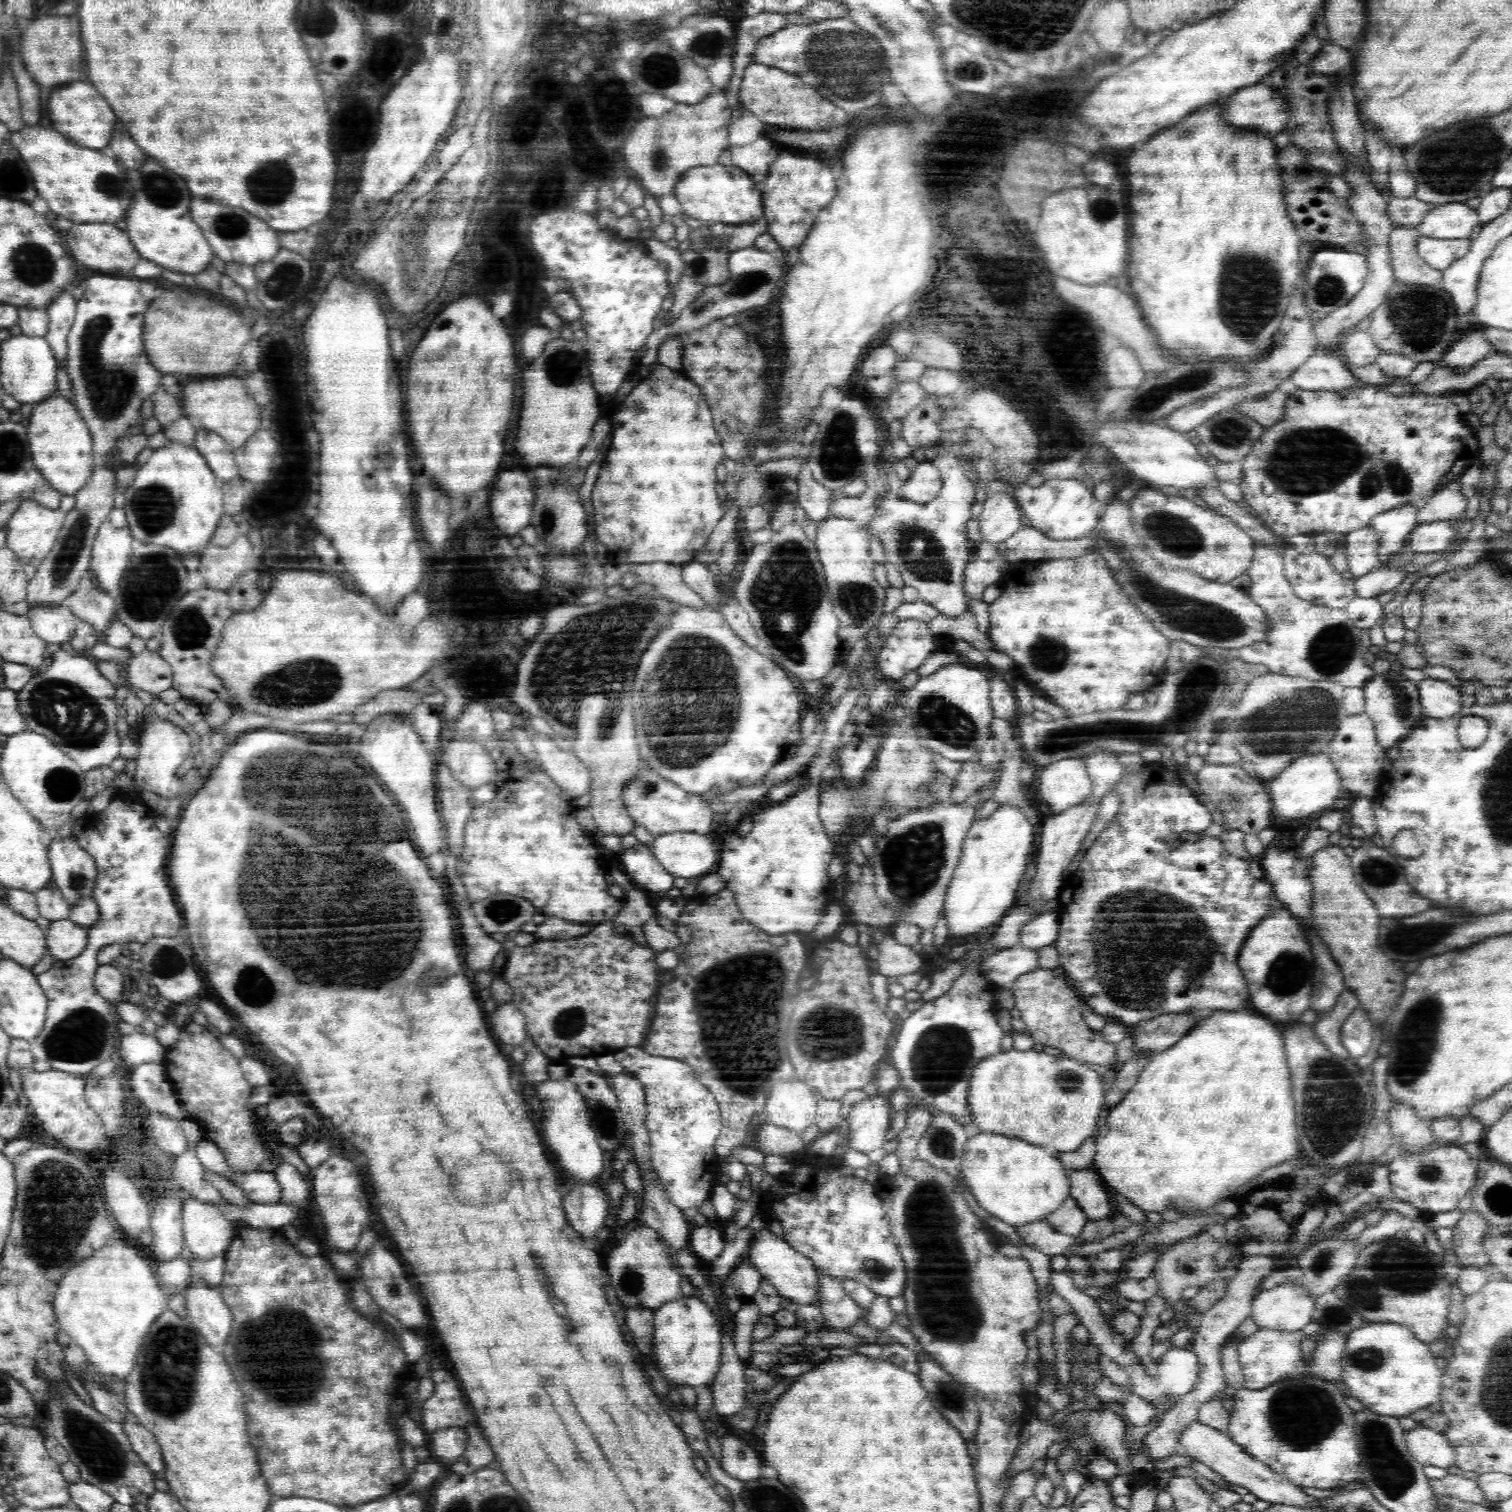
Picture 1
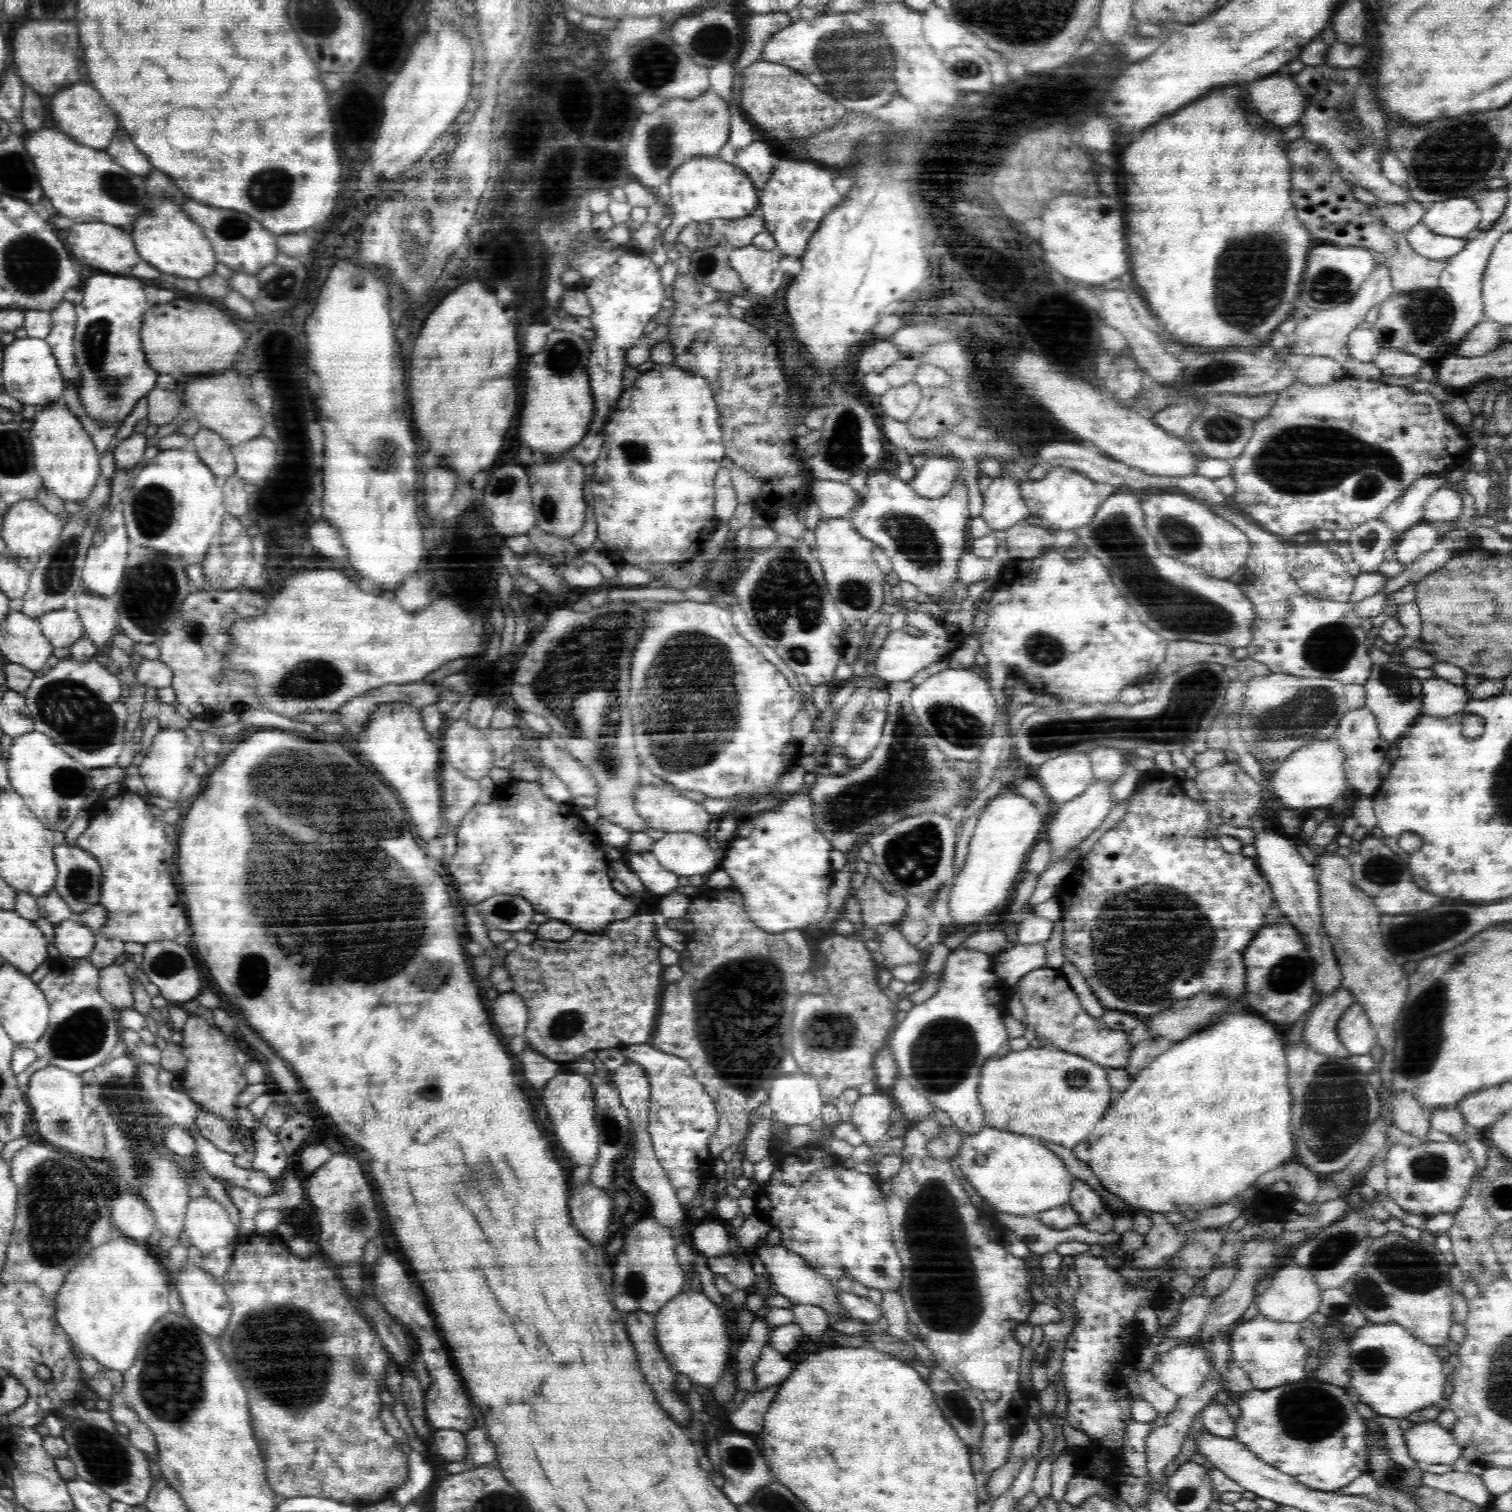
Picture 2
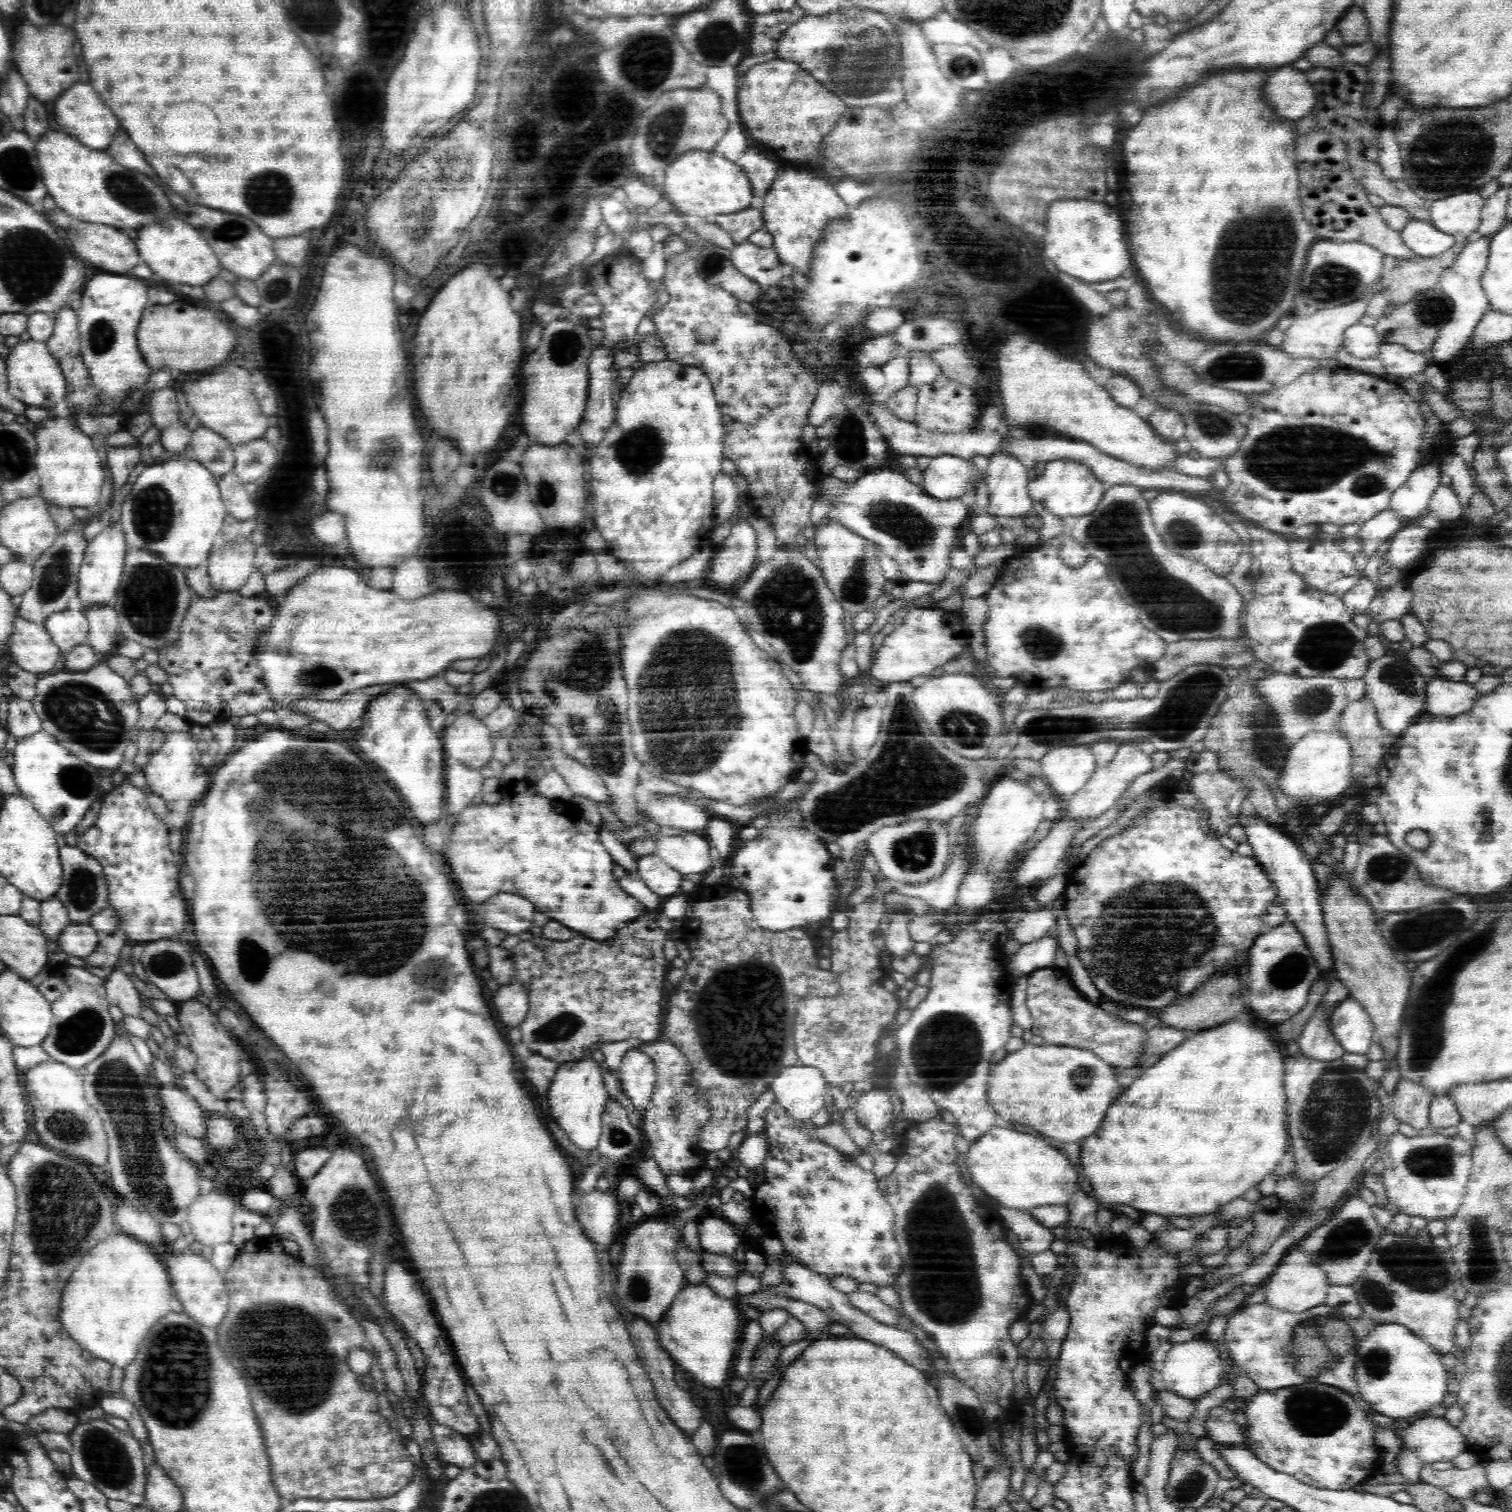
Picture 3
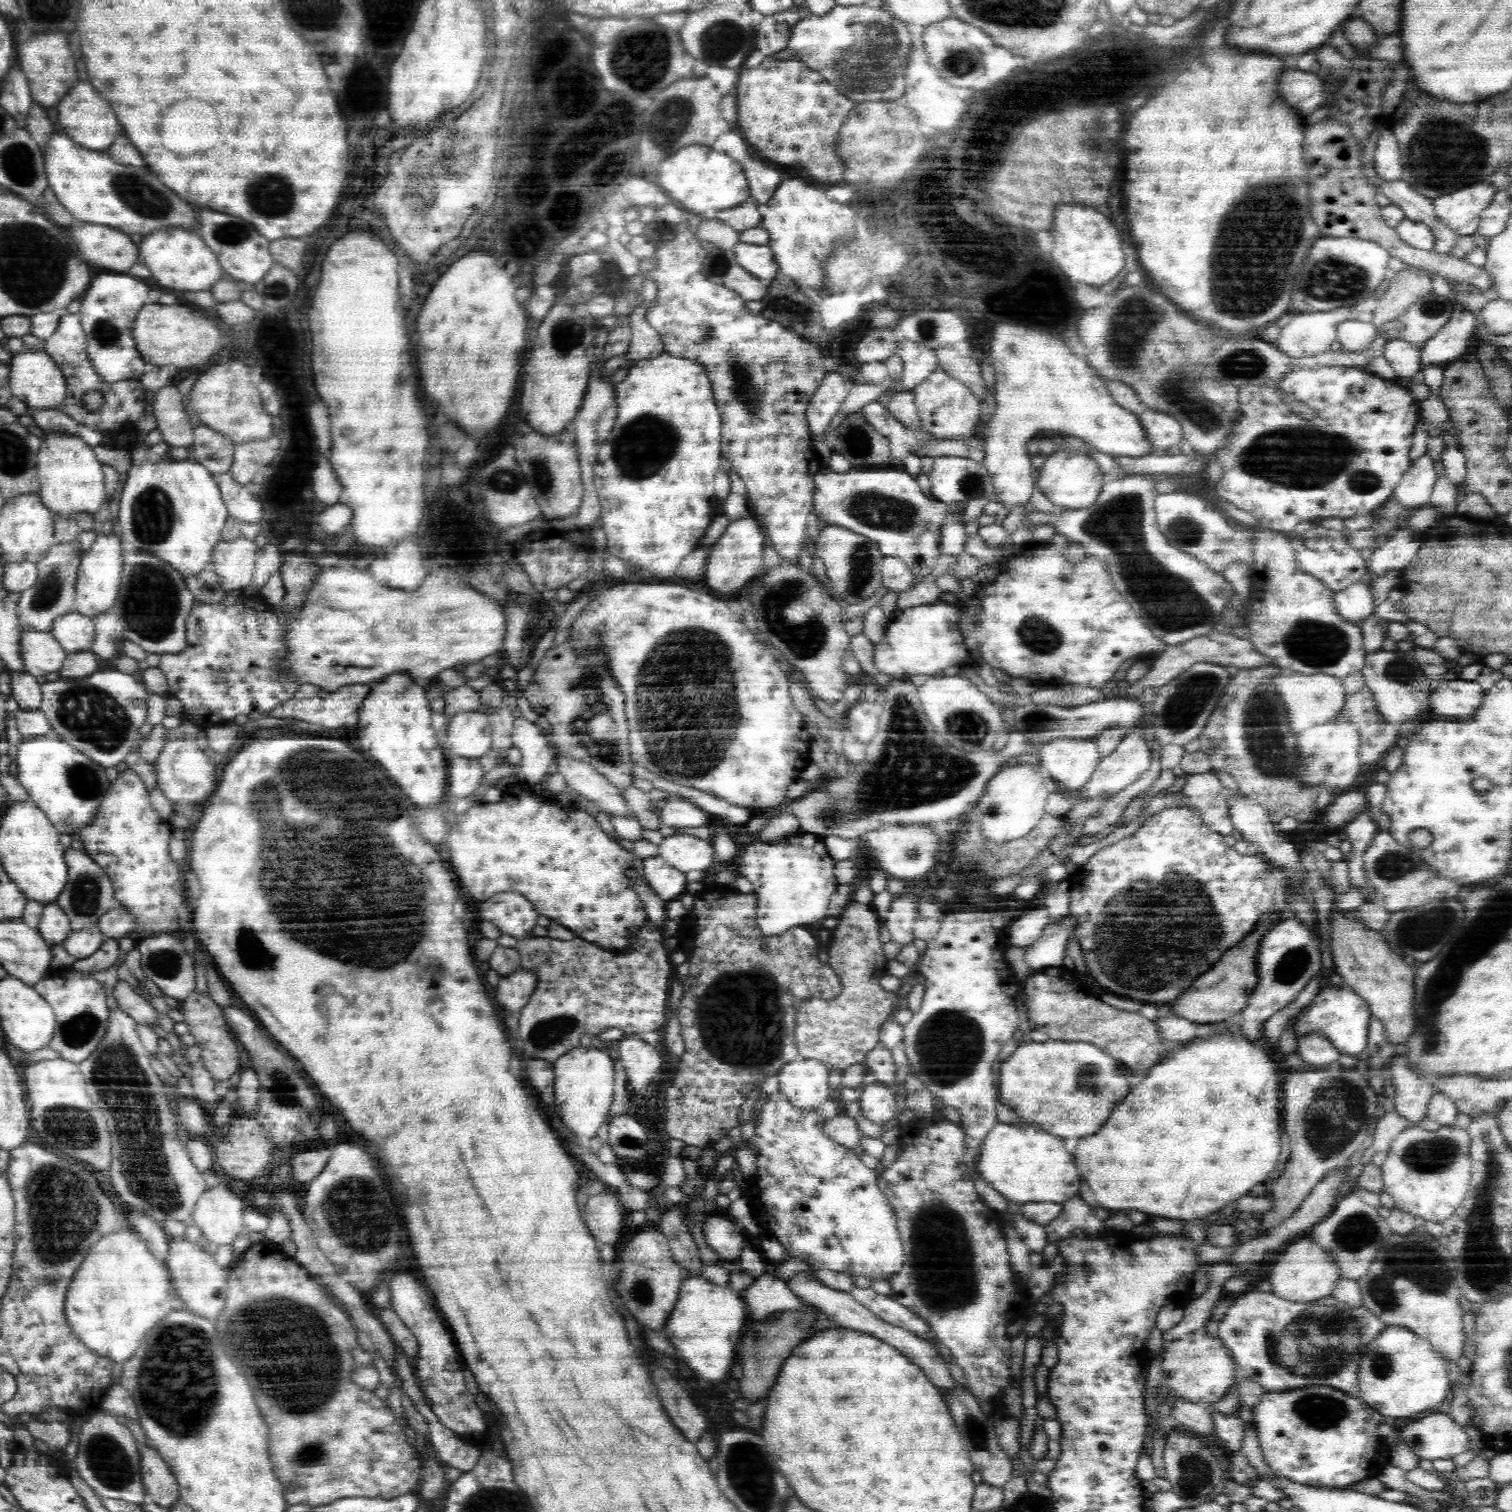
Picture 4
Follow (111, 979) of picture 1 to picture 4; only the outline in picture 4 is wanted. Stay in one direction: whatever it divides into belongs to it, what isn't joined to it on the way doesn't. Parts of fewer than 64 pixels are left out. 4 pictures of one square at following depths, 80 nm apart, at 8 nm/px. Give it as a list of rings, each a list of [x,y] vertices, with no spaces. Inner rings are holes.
[[[118,979],[112,990],[112,998],[118,1003],[120,1011],[130,1016],[137,1024],[152,1028],[158,1026],[158,1012],[139,991],[134,992],[134,988],[128,982]]]

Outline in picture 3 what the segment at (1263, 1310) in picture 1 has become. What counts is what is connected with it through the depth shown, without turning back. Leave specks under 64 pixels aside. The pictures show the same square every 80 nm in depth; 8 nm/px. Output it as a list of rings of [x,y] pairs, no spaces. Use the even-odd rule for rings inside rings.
[[[1298,1245],[1297,1249],[1283,1256],[1274,1272],[1267,1279],[1265,1303],[1268,1306],[1273,1306],[1276,1310],[1306,1312],[1326,1300],[1330,1286],[1327,1280],[1326,1273],[1322,1272],[1319,1265]]]

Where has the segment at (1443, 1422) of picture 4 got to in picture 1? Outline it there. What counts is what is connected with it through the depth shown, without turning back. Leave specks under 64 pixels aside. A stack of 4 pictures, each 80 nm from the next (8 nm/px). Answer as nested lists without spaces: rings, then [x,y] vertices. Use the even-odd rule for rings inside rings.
[[[1418,1426],[1406,1432],[1405,1441],[1411,1455],[1424,1466],[1448,1468],[1455,1463],[1454,1447],[1448,1442],[1442,1431],[1427,1426]]]

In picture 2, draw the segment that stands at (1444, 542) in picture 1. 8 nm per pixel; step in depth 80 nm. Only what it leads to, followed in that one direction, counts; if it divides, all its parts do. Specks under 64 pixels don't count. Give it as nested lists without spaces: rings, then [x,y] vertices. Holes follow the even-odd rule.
[[[1427,522],[1413,525],[1395,542],[1396,560],[1402,564],[1412,563],[1418,556],[1433,550],[1439,544],[1444,533]]]

